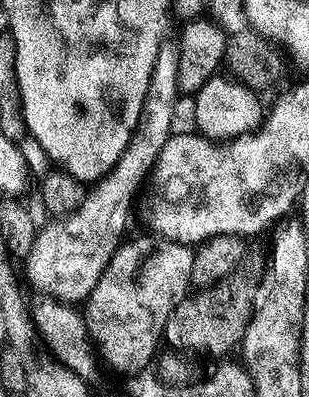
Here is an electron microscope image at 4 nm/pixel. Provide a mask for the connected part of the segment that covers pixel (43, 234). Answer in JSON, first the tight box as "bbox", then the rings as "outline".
{"bbox":[23,43,180,302],"outline":[[[168,43],[160,45],[144,99],[144,112],[116,164],[85,191],[84,200],[76,209],[68,215],[49,219],[49,224],[37,231],[34,244],[30,246],[30,254],[23,257],[23,279],[29,289],[32,287],[34,291],[41,292],[41,297],[59,302],[87,301],[98,278],[112,261],[112,255],[120,247],[120,235],[128,224],[128,211],[132,208],[132,195],[139,190],[143,180],[145,183],[149,179],[156,158],[173,131],[172,107],[176,104],[176,96],[178,97],[180,53],[175,43]]]}

